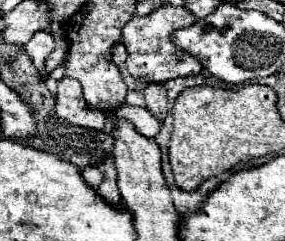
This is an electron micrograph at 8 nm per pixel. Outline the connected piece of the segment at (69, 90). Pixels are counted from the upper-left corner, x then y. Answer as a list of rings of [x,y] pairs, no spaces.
[[[61,78],[57,82],[57,102],[55,112],[59,118],[65,118],[71,124],[101,130],[105,126],[105,114],[101,110],[91,108],[83,94],[81,84],[73,78]]]

